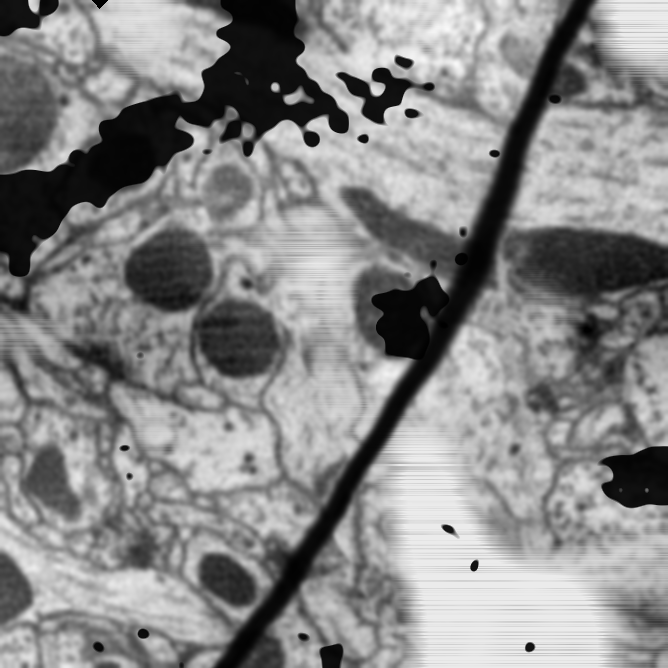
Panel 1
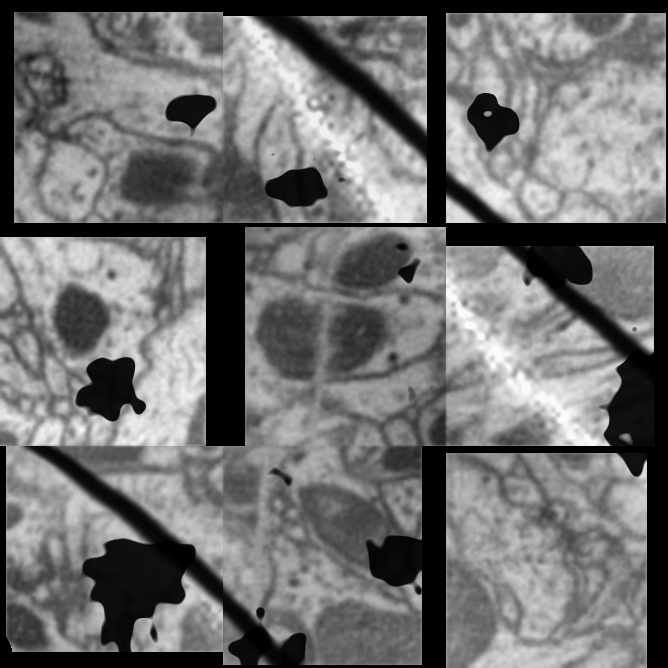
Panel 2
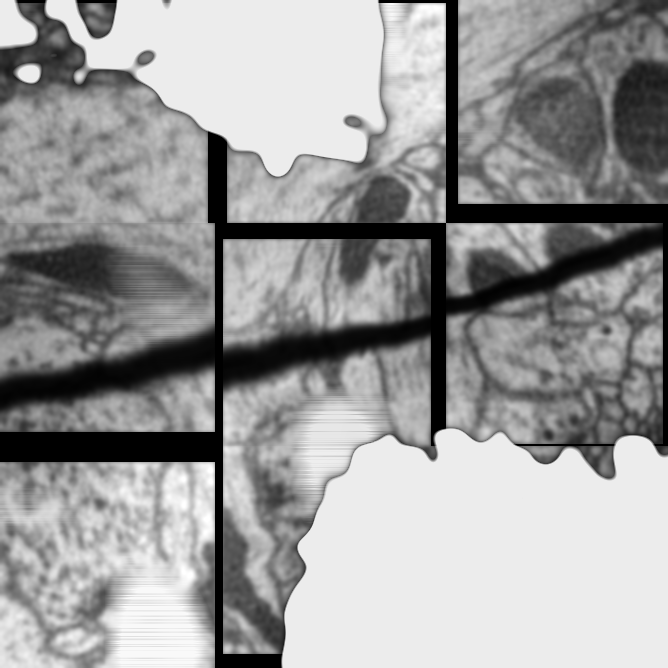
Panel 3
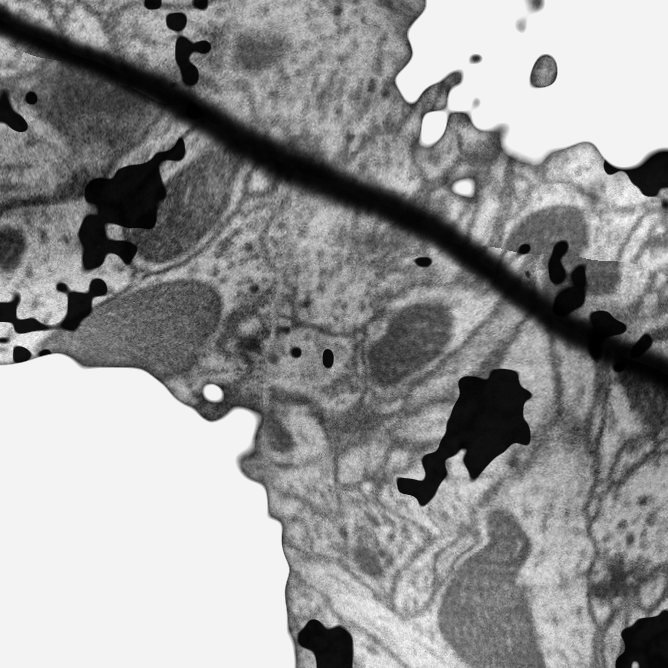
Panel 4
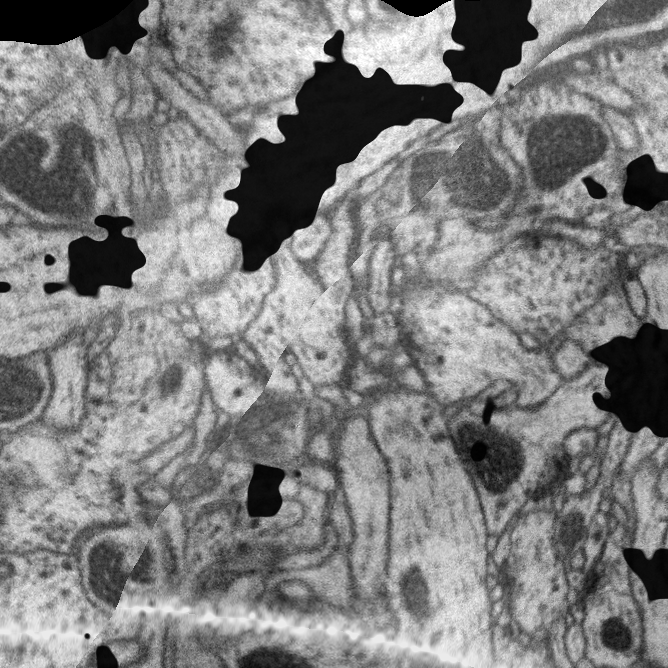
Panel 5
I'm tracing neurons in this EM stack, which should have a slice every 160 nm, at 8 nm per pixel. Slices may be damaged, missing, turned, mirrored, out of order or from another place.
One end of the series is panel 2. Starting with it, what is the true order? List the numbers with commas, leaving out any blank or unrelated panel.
2, 4, 5, 3, 1

